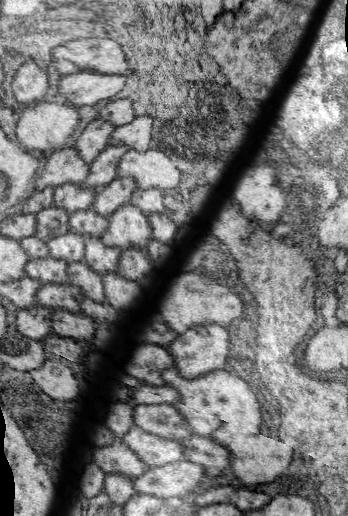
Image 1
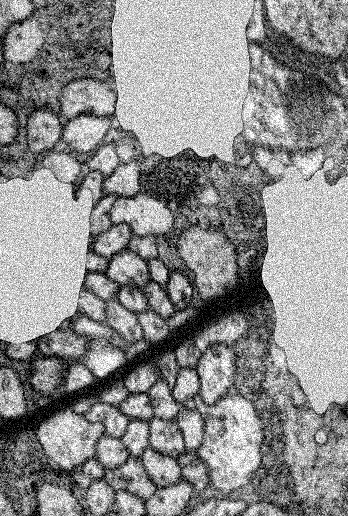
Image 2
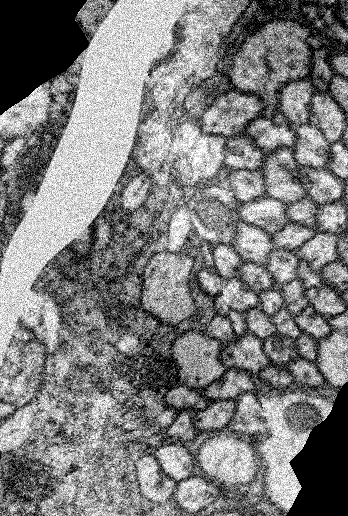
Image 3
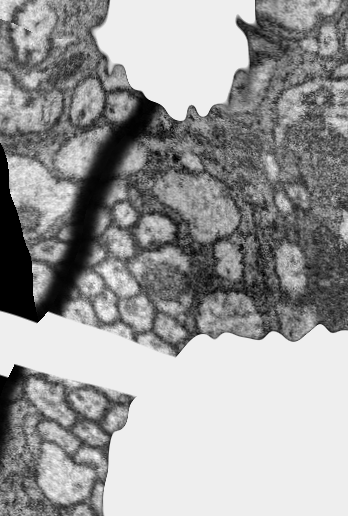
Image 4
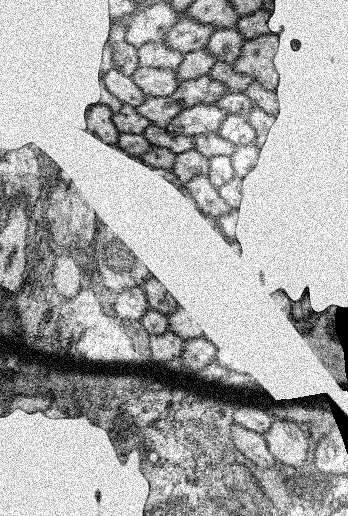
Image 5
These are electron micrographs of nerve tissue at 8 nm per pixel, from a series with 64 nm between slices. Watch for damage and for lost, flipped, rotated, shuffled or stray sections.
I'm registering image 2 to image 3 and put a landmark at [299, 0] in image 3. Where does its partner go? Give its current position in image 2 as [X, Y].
[248, 506]

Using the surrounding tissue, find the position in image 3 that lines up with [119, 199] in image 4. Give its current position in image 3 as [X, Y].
[223, 319]

